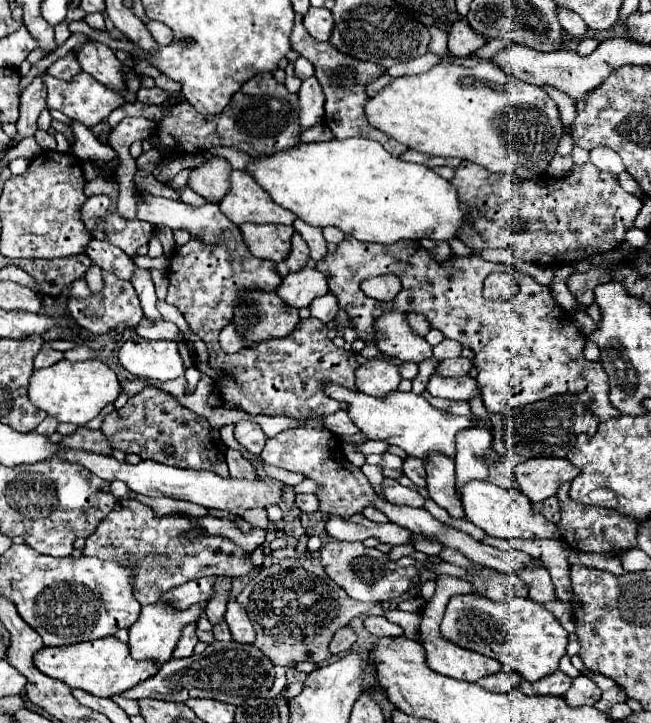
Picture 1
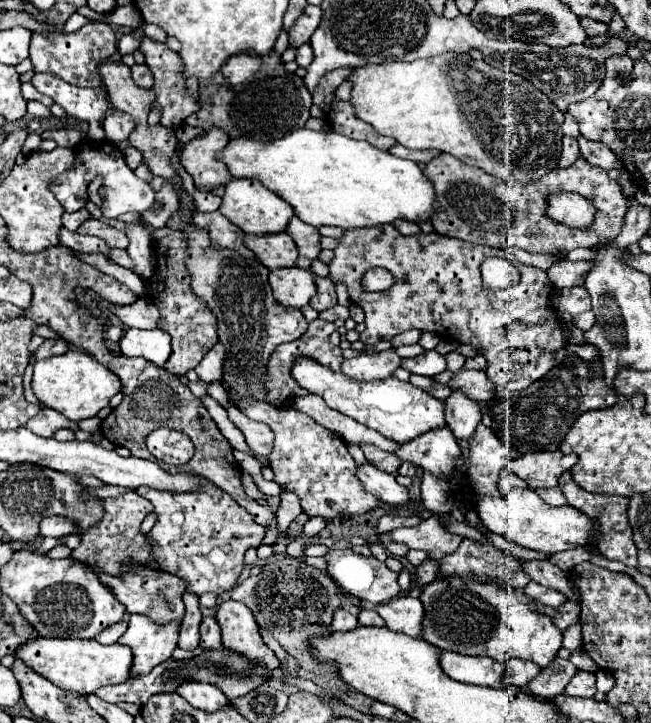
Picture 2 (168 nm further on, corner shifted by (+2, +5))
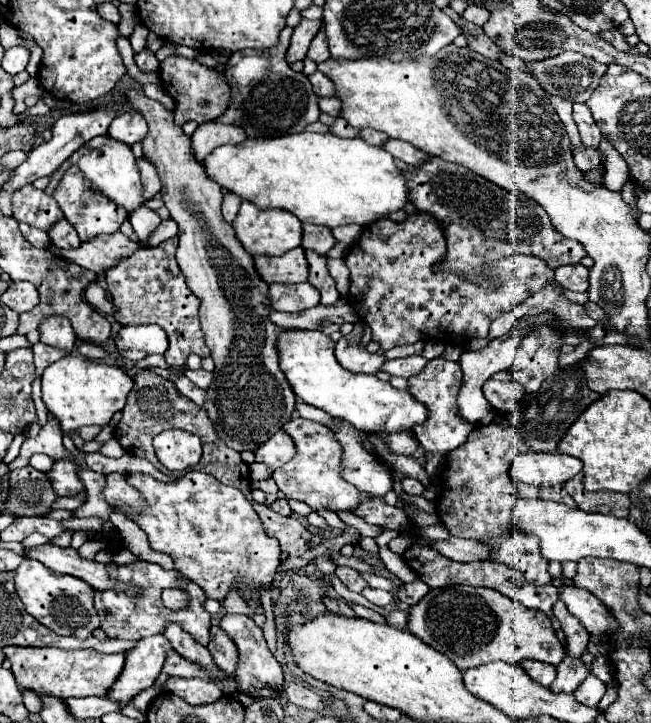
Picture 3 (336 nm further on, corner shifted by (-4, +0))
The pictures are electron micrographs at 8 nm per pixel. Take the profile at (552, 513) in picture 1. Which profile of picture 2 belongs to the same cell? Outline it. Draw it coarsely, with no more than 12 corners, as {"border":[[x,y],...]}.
{"border":[[559,486],[539,488],[539,494],[551,506],[565,506],[567,498]]}

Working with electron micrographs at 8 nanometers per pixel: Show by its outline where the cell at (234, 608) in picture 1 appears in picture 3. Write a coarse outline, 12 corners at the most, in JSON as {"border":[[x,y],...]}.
{"border":[[251,617],[219,625],[239,649],[243,687],[281,687],[283,669]]}

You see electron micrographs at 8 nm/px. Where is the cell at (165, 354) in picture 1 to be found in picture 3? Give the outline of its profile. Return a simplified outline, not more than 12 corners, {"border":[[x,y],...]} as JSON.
{"border":[[127,325],[115,337],[123,351],[147,355],[167,351],[167,335],[157,325]]}

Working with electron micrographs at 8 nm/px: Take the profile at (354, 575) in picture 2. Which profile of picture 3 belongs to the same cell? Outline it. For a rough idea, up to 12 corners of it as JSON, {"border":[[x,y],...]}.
{"border":[[365,587],[365,599],[379,607],[393,603],[393,595],[383,589]]}

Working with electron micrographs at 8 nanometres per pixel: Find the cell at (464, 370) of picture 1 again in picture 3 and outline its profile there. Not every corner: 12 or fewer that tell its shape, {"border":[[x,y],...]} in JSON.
{"border":[[423,355],[391,359],[383,371],[399,377],[419,375],[429,359]]}

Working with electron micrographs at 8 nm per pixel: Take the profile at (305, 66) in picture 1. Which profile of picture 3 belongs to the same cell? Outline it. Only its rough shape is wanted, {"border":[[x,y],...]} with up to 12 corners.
{"border":[[323,29],[311,41],[307,59],[323,63],[329,59]]}

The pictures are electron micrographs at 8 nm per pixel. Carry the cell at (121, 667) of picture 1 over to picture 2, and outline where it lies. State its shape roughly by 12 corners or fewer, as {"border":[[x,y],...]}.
{"border":[[37,638],[15,658],[83,696],[129,678],[131,648]]}

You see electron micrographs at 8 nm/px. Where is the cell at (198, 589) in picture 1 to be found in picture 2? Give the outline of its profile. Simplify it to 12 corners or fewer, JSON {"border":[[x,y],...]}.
{"border":[[89,566],[129,614],[181,622],[185,582],[151,568],[113,578]]}

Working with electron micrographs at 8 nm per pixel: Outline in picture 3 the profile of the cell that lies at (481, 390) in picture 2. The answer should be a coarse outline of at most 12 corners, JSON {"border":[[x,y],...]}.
{"border":[[489,379],[483,395],[493,409],[515,411],[523,389],[515,381]]}

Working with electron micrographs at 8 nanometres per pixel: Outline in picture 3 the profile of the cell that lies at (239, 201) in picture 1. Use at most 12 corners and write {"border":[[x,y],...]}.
{"border":[[243,199],[233,221],[251,255],[301,245],[301,221]]}

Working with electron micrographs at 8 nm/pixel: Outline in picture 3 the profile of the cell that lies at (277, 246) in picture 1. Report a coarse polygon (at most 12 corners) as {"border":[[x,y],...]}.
{"border":[[301,247],[283,255],[255,255],[267,283],[307,281]]}

